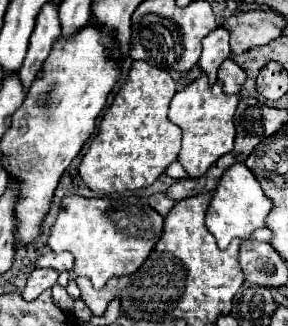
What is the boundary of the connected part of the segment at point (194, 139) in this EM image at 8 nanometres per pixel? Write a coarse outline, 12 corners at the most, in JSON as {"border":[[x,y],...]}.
{"border":[[206,74],[176,92],[178,162],[200,178],[232,152],[240,96]]}

